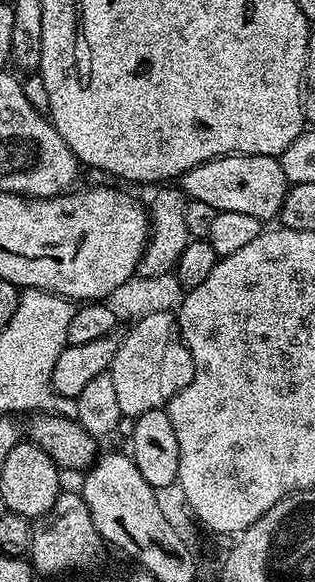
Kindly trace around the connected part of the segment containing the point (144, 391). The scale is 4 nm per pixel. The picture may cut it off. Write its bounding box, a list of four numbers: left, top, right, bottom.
[110,312,174,418]

